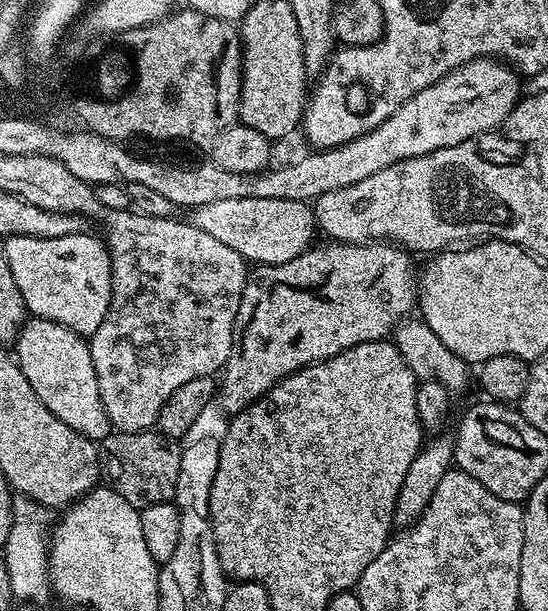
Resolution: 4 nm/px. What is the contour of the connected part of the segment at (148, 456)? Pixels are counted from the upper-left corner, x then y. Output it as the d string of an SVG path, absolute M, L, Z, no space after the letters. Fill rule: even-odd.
M159 430L117 431L99 440L100 474L103 482L117 491L130 505L137 509L171 503L178 489L180 468L180 444L177 440L161 435Z

